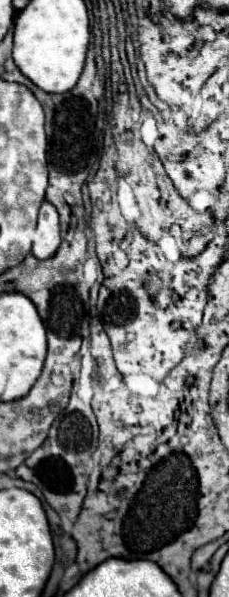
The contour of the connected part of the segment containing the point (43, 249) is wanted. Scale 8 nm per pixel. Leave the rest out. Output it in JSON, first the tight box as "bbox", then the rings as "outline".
{"bbox":[32,201,60,259],"outline":[[[44,201],[38,213],[38,227],[36,227],[36,237],[32,243],[32,255],[38,259],[48,259],[56,253],[60,245],[60,221],[58,221],[58,211],[52,203]]]}

